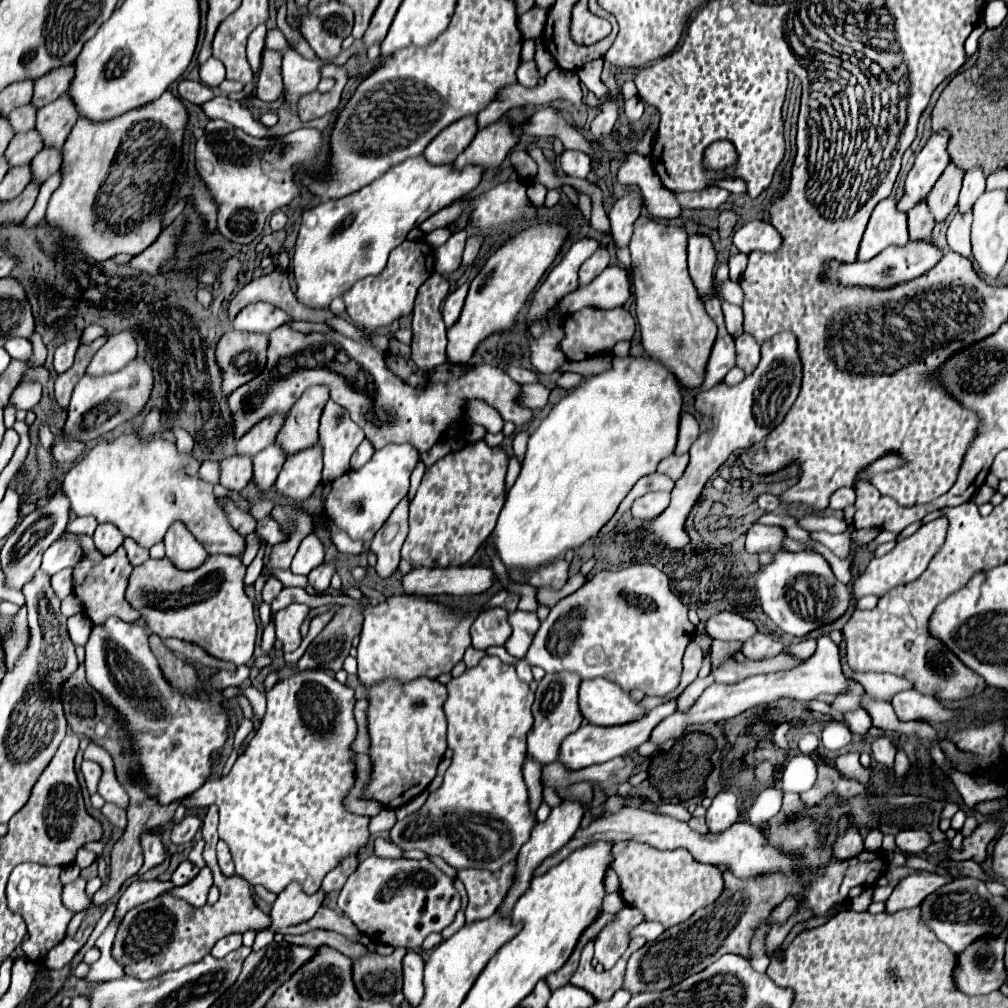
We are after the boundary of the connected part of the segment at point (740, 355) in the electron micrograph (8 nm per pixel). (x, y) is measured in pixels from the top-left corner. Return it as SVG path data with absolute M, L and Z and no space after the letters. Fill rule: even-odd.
M747 334L737 336L735 344L737 344L737 366L745 374L751 374L760 361L760 345L753 338L747 338Z

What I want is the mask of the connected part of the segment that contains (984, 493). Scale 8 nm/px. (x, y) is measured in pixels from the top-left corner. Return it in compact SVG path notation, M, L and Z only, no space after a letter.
M983 484L983 486L981 486L981 488L977 490L977 492L975 492L975 496L973 496L973 502L981 506L981 504L985 504L985 502L989 502L989 500L993 498L993 494L995 494L995 492L997 492L995 488L991 488L991 486L987 486L987 484Z

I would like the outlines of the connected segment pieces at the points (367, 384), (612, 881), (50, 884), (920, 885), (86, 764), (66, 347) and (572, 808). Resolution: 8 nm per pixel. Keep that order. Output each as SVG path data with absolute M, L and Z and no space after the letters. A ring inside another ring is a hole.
M287 326L273 330L269 334L265 368L257 374L257 378L239 386L227 398L235 440L239 440L267 416L287 414L295 400L299 400L299 396L313 384L323 384L329 388L331 398L351 412L351 418L365 430L365 436L377 450L389 442L407 442L419 452L427 452L443 436L443 430L459 422L465 400L469 398L483 398L499 410L503 420L511 420L517 426L523 426L533 416L533 410L521 404L521 384L517 384L499 366L479 364L459 380L445 384L429 382L427 388L417 390L407 386L399 376L385 368L385 352L387 336L383 334L375 336L373 348L367 348L355 340L345 338L343 334L313 332L311 336L303 336Z
M608 868L604 878L604 888L607 893L619 892L620 882L612 868Z
M25 862L25 864L19 864L9 876L7 904L9 904L9 910L21 914L21 918L27 924L29 932L27 932L27 938L23 940L23 952L33 962L43 962L47 952L65 938L67 924L73 916L73 912L67 910L61 902L59 872L61 872L61 868L57 868L57 866Z
M921 872L921 874L911 874L905 880L901 880L895 888L889 900L885 902L887 912L899 912L905 908L915 908L925 900L931 892L947 884L949 880L935 874L935 872Z
M83 760L81 764L81 772L85 776L85 782L87 782L87 788L89 792L97 792L97 784L99 784L99 778L103 774L103 768L97 764L97 762L91 762L91 760Z
M77 338L63 342L63 344L55 350L53 370L55 370L55 372L59 372L59 374L61 374L61 372L65 372L65 370L69 370L69 368L71 368L71 364L73 364L73 356L75 356L77 348L79 348L79 340L77 340Z
M563 800L561 806L557 806L557 808L551 810L551 814L549 814L549 818L547 818L545 822L537 822L537 824L535 824L535 828L531 830L531 838L525 842L525 846L521 848L521 852L519 852L519 856L517 856L515 880L513 880L513 884L511 884L511 888L509 888L509 892L507 892L507 896L505 896L505 900L501 902L501 908L497 908L497 914L499 914L501 918L507 918L509 912L513 910L515 902L519 900L519 896L523 896L523 894L527 892L527 888L529 888L529 884L531 884L531 880L533 880L535 868L537 868L545 858L549 858L549 856L553 856L557 850L561 850L561 848L575 836L575 832L579 830L583 812L585 812L585 808L583 808L579 802Z

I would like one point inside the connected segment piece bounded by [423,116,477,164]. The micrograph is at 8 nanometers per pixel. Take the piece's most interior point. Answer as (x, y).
(444, 149)

